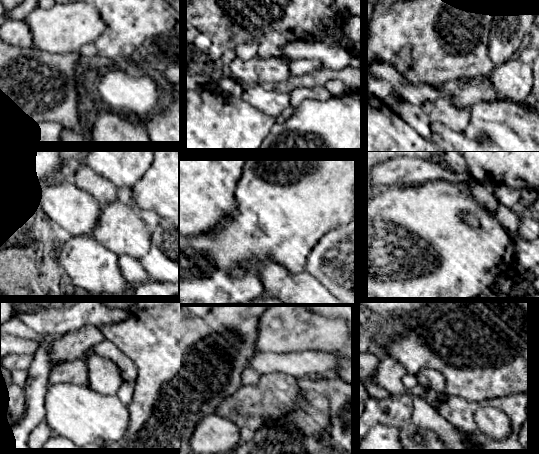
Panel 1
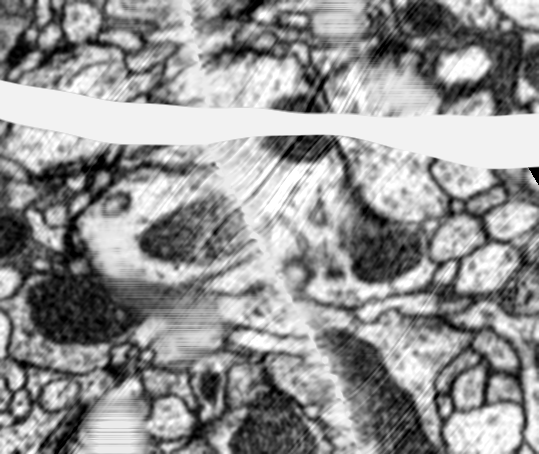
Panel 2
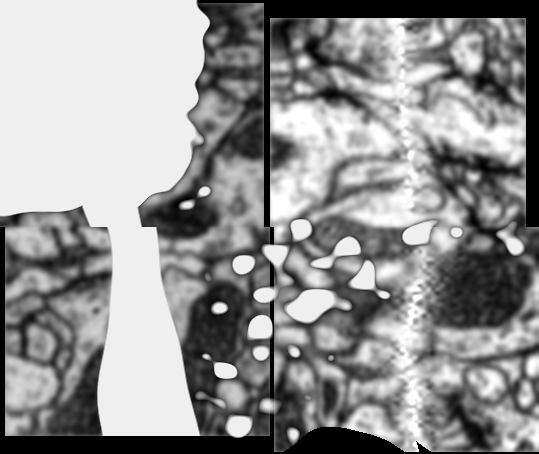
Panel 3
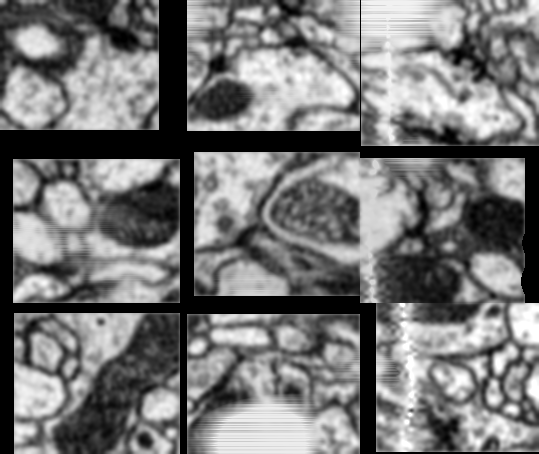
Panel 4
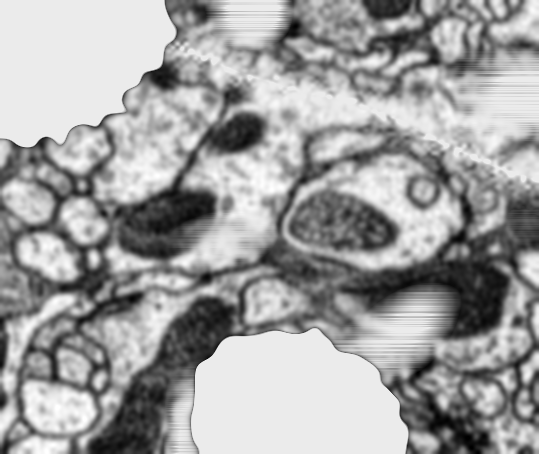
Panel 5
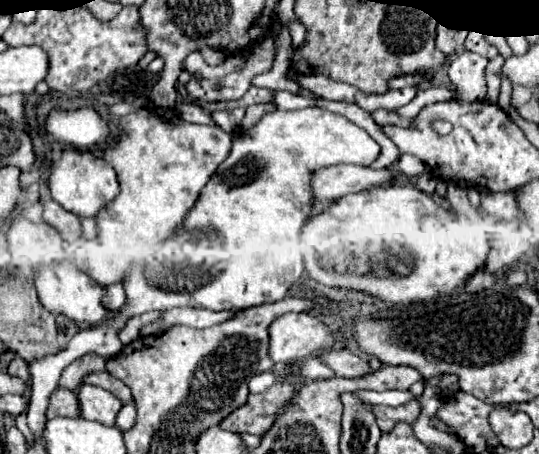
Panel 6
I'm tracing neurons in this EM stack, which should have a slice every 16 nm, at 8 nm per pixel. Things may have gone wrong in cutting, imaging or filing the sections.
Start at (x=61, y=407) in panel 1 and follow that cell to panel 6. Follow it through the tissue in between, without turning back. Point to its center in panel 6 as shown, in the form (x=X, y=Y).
(x=79, y=446)

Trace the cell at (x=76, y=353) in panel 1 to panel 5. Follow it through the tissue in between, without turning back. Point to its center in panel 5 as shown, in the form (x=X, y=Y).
(x=48, y=340)

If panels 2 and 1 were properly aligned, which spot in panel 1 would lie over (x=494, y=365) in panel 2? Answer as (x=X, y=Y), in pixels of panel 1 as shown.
(x=79, y=353)

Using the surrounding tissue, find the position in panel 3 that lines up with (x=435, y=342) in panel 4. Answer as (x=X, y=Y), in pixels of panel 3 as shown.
(x=469, y=347)

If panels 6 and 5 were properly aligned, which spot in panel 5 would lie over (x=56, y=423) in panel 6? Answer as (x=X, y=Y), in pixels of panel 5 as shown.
(x=29, y=383)

